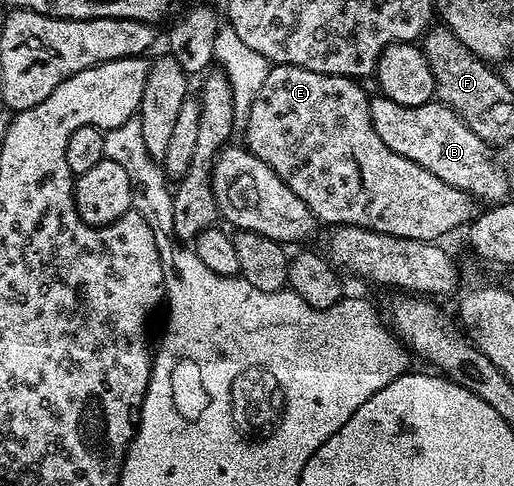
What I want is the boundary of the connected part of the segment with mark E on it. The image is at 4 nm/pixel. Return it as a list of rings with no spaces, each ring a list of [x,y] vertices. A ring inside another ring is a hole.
[[[272,64],[267,70],[265,83],[258,95],[255,96],[255,102],[251,105],[251,110],[248,111],[245,118],[245,124],[247,124],[246,148],[250,149],[253,155],[257,155],[257,159],[261,159],[261,163],[273,167],[273,171],[277,171],[277,175],[290,187],[293,195],[297,195],[297,199],[304,201],[309,207],[309,211],[313,211],[315,218],[320,222],[328,221],[328,226],[331,227],[336,225],[356,225],[362,229],[393,235],[401,239],[438,242],[443,239],[439,237],[453,232],[454,229],[461,228],[463,224],[464,228],[468,223],[474,221],[477,216],[475,198],[470,197],[465,191],[461,191],[457,187],[449,187],[449,183],[437,179],[437,175],[433,175],[433,171],[425,171],[425,167],[413,163],[413,159],[405,159],[405,155],[397,155],[397,151],[389,151],[389,147],[385,147],[385,142],[377,136],[377,131],[373,131],[371,97],[359,85],[362,84],[350,77],[334,77],[333,75],[302,69],[296,65]]]

